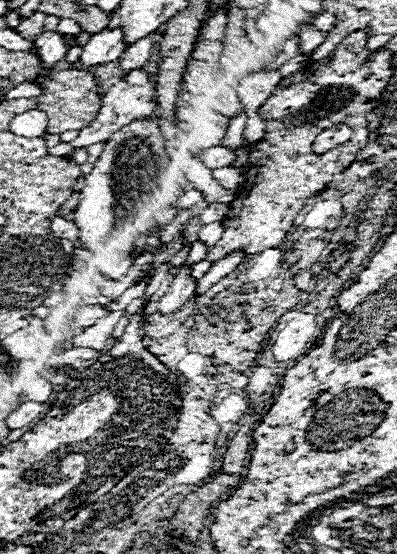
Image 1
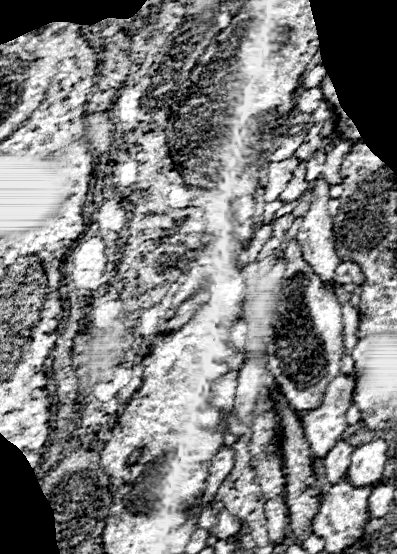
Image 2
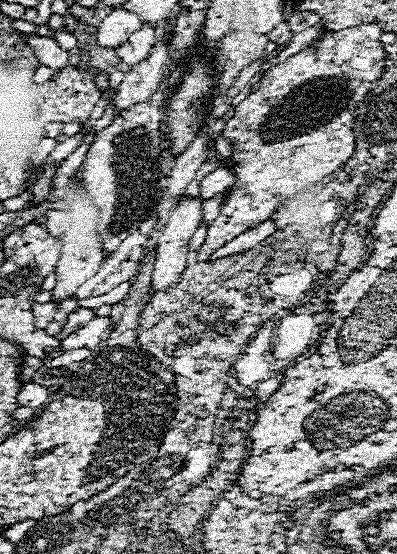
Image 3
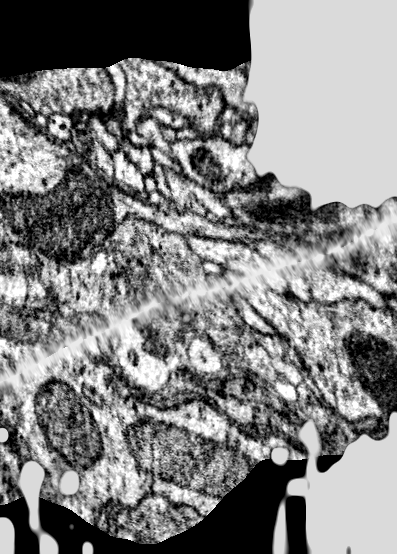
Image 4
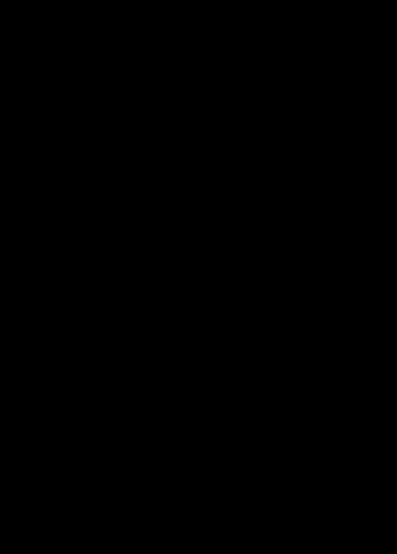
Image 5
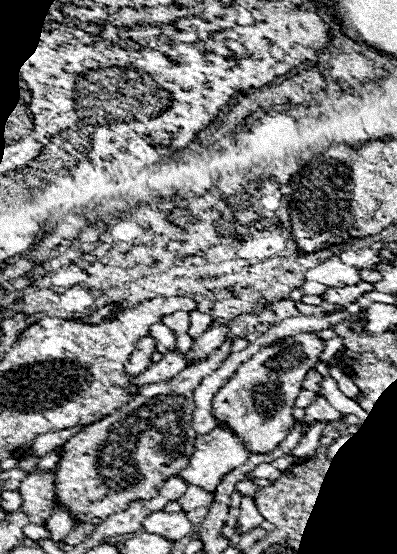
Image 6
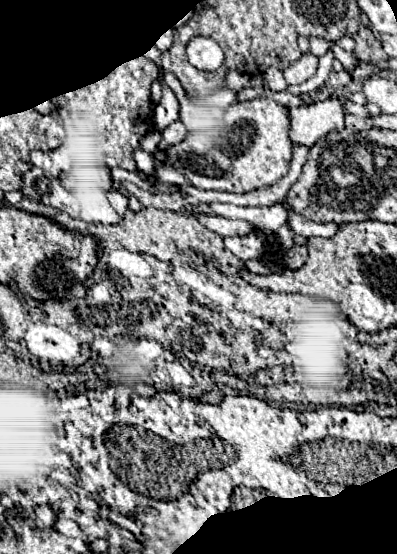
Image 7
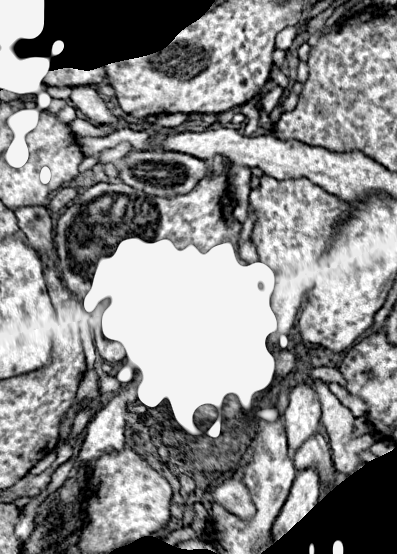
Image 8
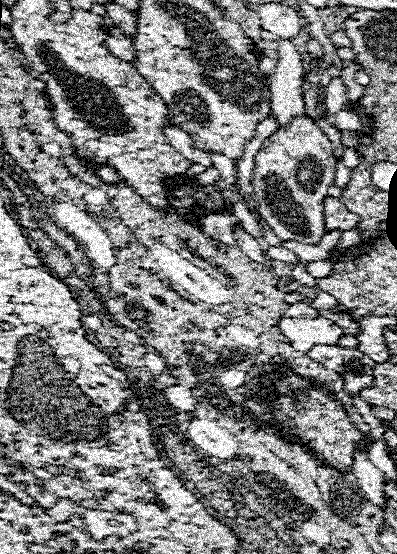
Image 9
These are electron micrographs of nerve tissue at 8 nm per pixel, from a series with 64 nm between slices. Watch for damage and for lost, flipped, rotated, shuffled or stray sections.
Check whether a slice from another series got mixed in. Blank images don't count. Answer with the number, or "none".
8

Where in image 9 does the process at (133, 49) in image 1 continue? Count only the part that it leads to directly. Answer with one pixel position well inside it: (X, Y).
(284, 23)

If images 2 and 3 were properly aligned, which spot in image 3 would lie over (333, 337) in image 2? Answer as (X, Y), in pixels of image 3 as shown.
(99, 166)

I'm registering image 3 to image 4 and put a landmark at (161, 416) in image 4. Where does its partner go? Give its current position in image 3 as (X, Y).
(337, 327)

